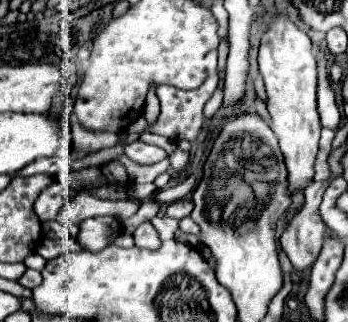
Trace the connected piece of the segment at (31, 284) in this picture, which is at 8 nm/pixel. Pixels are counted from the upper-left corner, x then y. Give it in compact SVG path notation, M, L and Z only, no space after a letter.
M26 270L26 274L18 280L24 288L36 288L40 284L40 272L38 270Z

